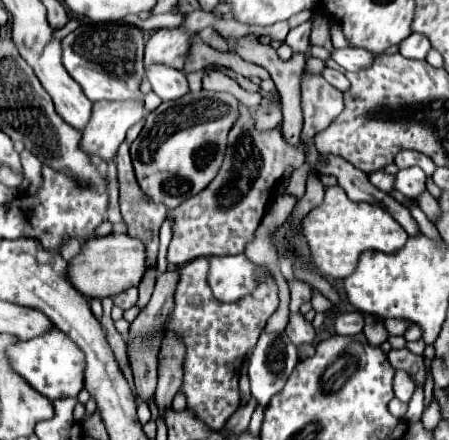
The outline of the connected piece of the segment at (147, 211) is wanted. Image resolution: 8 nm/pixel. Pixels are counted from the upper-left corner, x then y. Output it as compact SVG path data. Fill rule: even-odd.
M122 143L116 155L116 163L118 163L118 181L120 181L120 211L124 217L124 223L128 225L128 233L132 237L138 237L144 241L146 245L146 253L148 253L148 267L152 267L156 263L156 255L158 255L158 231L160 225L166 219L166 207L164 205L156 205L138 185L136 181L136 173L132 167L132 159L130 159L130 151L128 151L128 143Z

